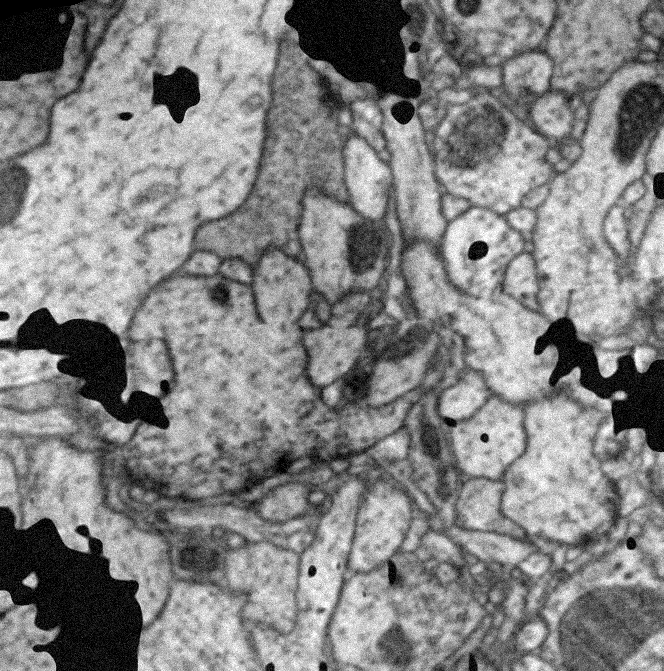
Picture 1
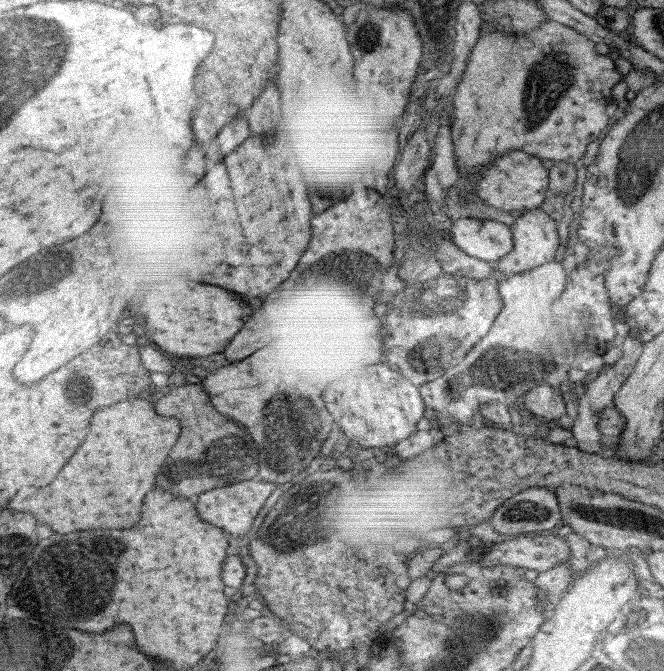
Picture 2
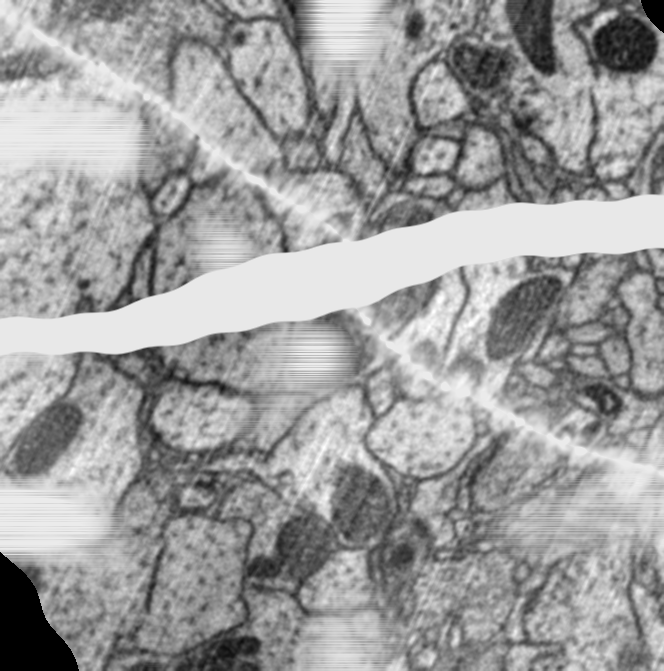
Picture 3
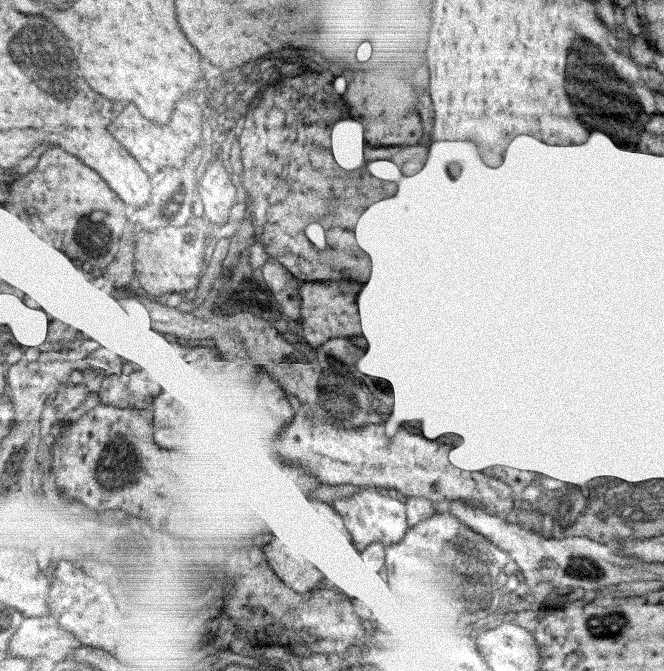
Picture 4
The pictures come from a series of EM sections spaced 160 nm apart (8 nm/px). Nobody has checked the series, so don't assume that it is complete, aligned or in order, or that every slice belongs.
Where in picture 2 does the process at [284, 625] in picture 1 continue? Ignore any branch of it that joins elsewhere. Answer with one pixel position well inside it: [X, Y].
[212, 451]

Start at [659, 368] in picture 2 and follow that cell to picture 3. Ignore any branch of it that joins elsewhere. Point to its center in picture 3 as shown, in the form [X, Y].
[647, 334]

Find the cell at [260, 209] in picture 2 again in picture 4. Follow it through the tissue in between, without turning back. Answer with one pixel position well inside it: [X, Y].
[332, 210]

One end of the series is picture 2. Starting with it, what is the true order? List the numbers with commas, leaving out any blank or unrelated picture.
2, 3, 4, 1

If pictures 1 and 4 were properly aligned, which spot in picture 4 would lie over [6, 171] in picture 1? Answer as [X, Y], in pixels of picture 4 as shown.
[615, 129]

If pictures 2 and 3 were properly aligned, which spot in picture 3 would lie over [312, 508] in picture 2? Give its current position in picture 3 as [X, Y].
[399, 547]

